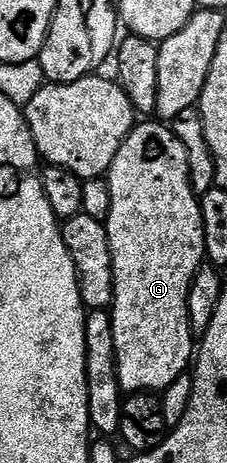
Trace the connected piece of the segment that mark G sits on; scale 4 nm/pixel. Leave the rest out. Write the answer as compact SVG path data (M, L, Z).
M160 121L137 122L131 133L126 137L122 149L118 149L106 178L110 185L110 213L106 226L110 237L110 253L112 254L112 268L114 269L114 297L112 298L110 314L114 325L114 349L116 350L120 390L124 393L135 393L137 391L163 393L170 385L174 385L174 381L178 381L180 375L189 370L194 359L194 339L192 343L194 332L188 316L188 298L190 297L190 285L194 281L194 277L200 272L200 268L206 259L204 254L204 215L200 212L200 199L190 185L190 169L186 161L186 149L182 149L182 141L178 141L178 137L173 133L171 126Z

